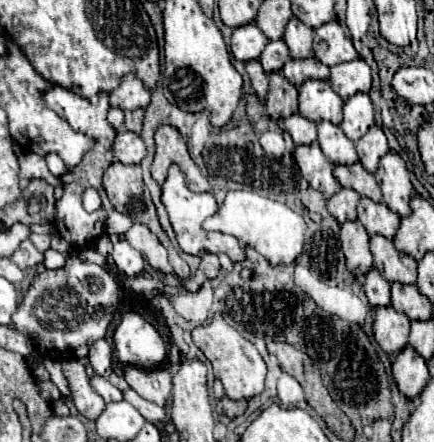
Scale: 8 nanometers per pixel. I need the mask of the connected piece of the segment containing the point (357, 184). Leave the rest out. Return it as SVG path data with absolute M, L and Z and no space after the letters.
M356 162L352 166L336 166L334 176L344 188L352 188L360 196L366 196L366 198L370 198L374 202L382 200L382 192L380 192L378 182L374 180L374 174L366 172L360 162Z

